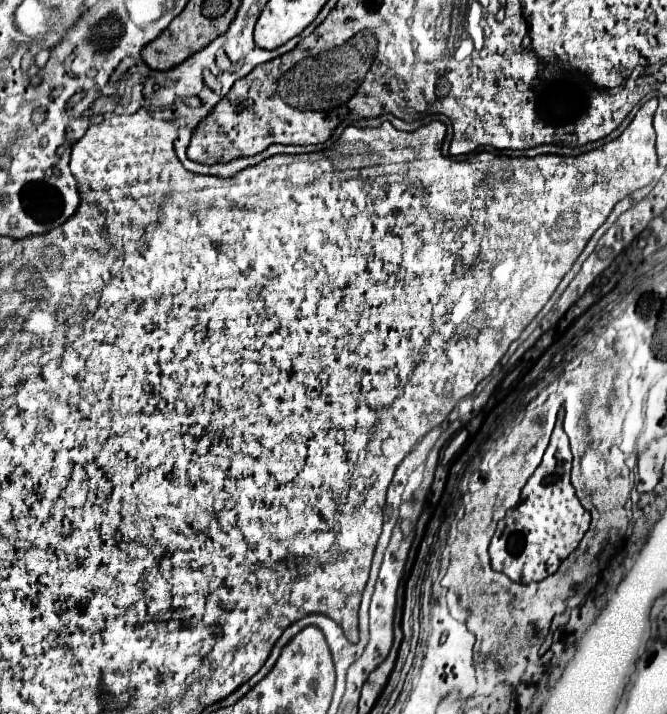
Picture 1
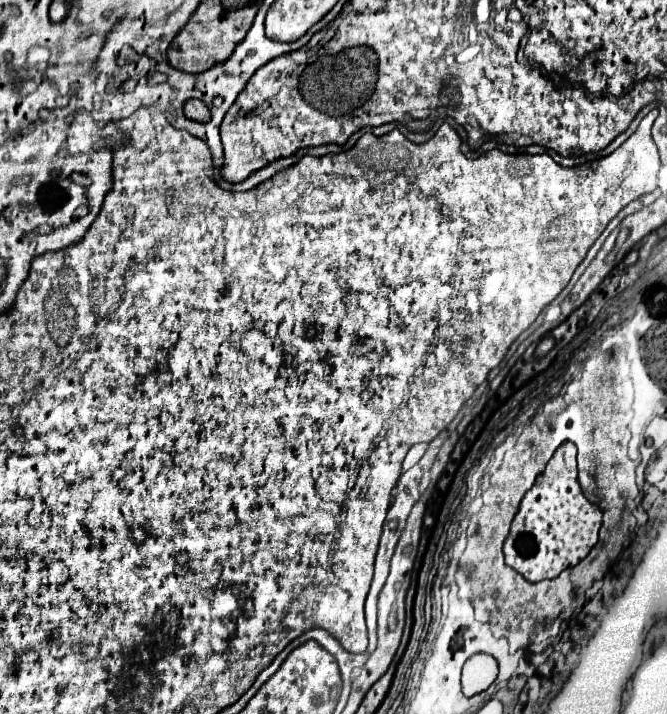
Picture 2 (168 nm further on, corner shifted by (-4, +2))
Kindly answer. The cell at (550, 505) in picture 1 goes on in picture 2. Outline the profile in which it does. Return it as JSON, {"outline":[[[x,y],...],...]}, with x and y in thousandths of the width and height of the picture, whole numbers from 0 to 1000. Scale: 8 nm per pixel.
{"outline":[[[856,619],[838,625],[805,678],[781,700],[778,717],[757,756],[757,787],[793,815],[835,810],[844,798],[874,784],[898,756],[904,717],[886,706],[865,675],[865,627]]]}

